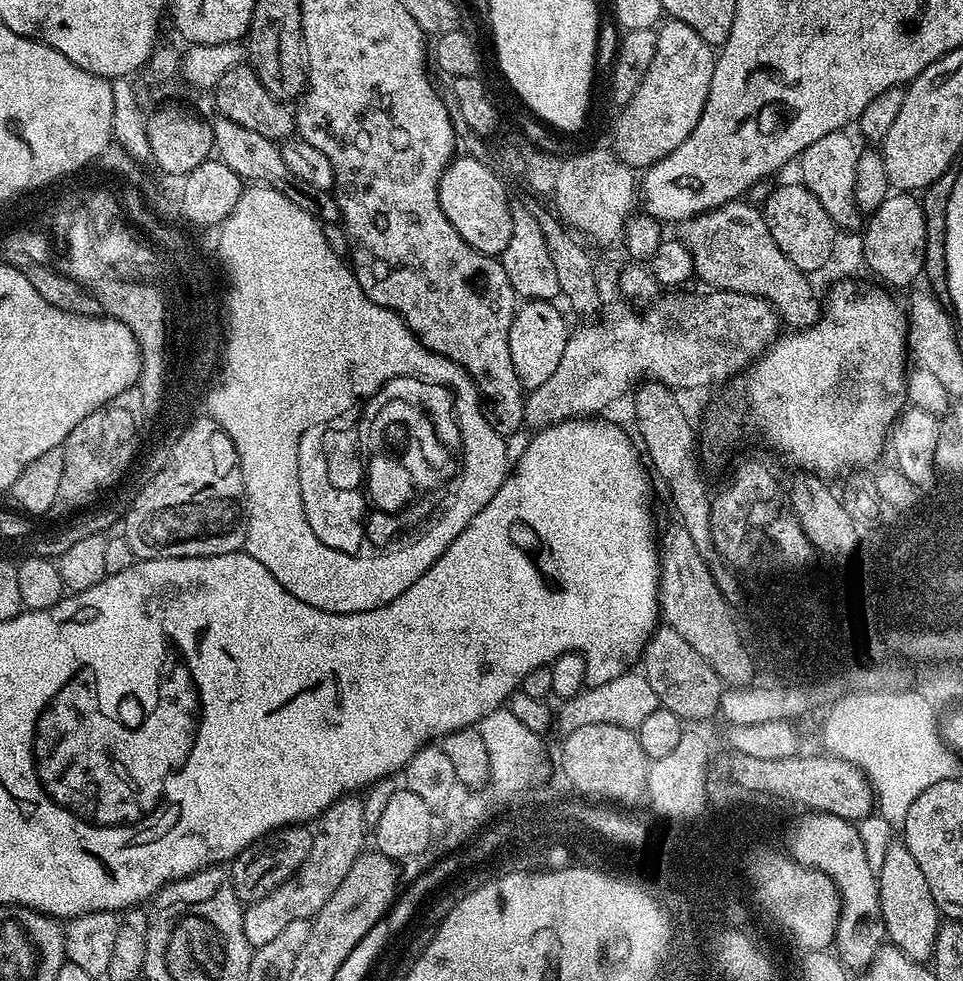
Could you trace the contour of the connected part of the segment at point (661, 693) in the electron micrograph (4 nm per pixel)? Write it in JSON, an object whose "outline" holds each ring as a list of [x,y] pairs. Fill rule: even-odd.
{"outline":[[[662,624],[653,632],[644,648],[642,672],[660,700],[661,707],[670,710],[682,722],[706,720],[719,713],[723,682],[707,659],[674,628]]]}

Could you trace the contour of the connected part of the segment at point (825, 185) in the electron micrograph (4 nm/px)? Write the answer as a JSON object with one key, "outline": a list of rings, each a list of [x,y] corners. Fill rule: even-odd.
{"outline":[[[844,130],[826,134],[818,138],[818,142],[810,142],[810,146],[806,146],[806,150],[798,157],[799,183],[808,188],[810,194],[818,198],[818,202],[822,202],[822,210],[830,214],[830,218],[840,230],[856,227],[859,229],[862,224],[862,213],[856,207],[854,198],[854,170],[858,166],[860,152],[855,142],[847,136],[848,134]]]}

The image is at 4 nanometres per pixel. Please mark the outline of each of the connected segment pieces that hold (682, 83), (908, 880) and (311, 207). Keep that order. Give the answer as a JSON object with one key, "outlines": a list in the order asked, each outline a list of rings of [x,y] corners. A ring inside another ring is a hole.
{"outlines":[[[[671,18],[661,23],[657,29],[656,52],[651,59],[650,68],[643,75],[638,90],[628,103],[619,109],[620,114],[612,128],[612,146],[620,160],[630,165],[633,170],[646,170],[671,154],[690,136],[708,100],[710,82],[713,81],[716,65],[715,57],[715,49],[693,27]]],[[[903,842],[885,843],[881,870],[877,875],[880,891],[880,913],[884,919],[884,931],[890,943],[915,962],[928,962],[936,951],[936,931],[942,923],[940,912],[926,886],[926,874],[922,874],[914,854]]],[[[217,115],[215,119],[211,121],[215,155],[226,166],[230,166],[230,170],[234,170],[241,181],[278,190],[286,198],[290,198],[294,206],[302,206],[302,210],[306,210],[325,225],[335,224],[340,220],[340,207],[336,204],[335,195],[329,190],[318,190],[318,186],[310,182],[302,182],[302,178],[298,178],[298,174],[294,174],[294,170],[286,166],[277,141],[262,138],[262,134],[257,134],[255,130],[246,130],[246,126],[238,126],[238,122],[230,122],[230,118],[225,116]]]]}

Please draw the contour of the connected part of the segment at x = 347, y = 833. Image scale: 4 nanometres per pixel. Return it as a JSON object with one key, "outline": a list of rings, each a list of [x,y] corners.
{"outline":[[[349,794],[342,800],[335,800],[315,821],[310,854],[292,879],[266,898],[244,908],[244,933],[253,950],[266,946],[266,942],[271,942],[290,922],[312,920],[319,914],[327,899],[341,885],[342,878],[349,873],[354,860],[365,851],[363,810],[364,801],[359,795]]]}

